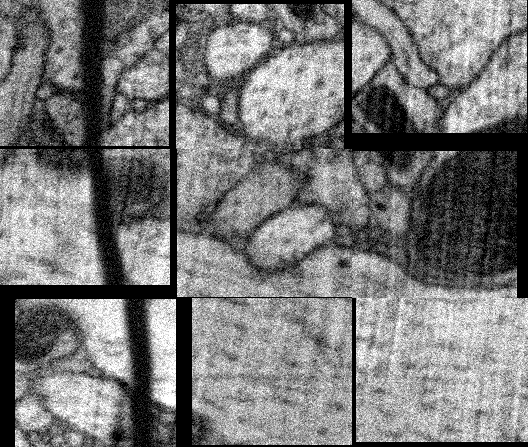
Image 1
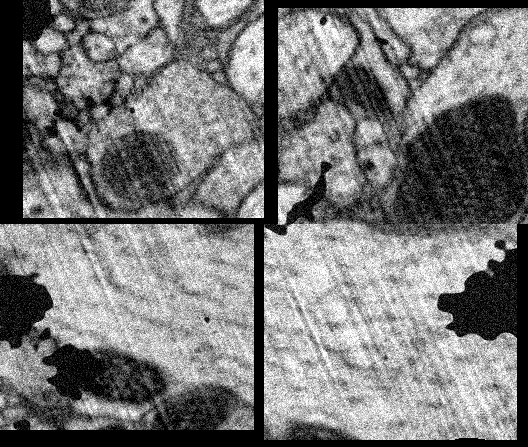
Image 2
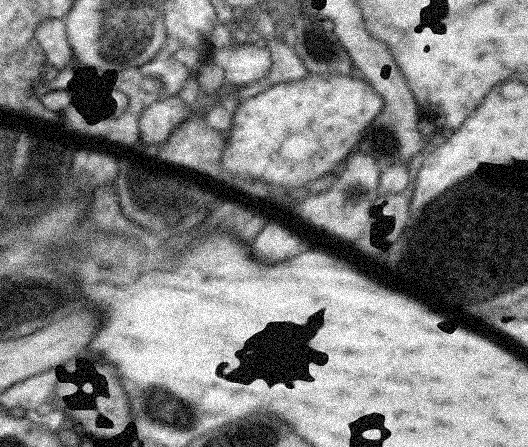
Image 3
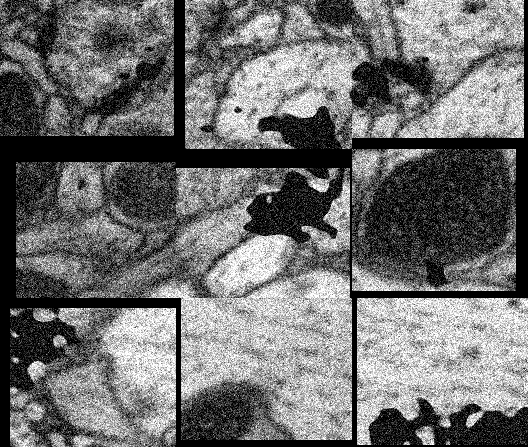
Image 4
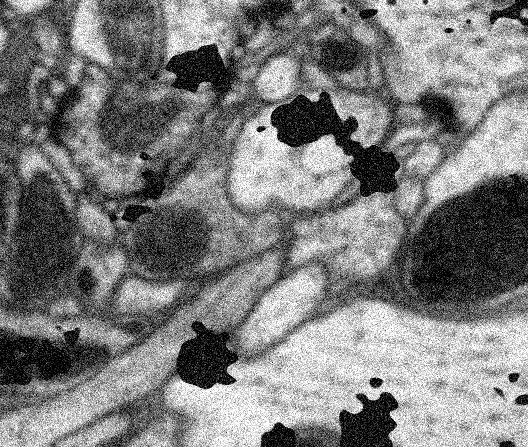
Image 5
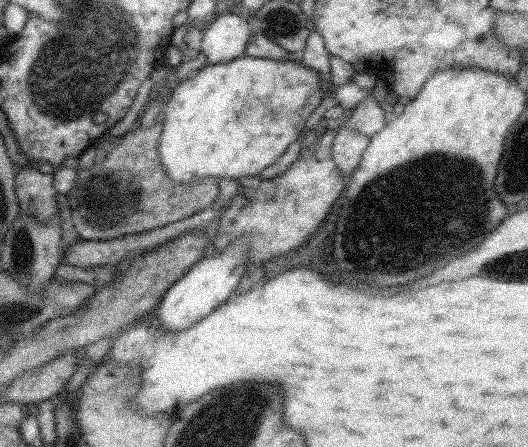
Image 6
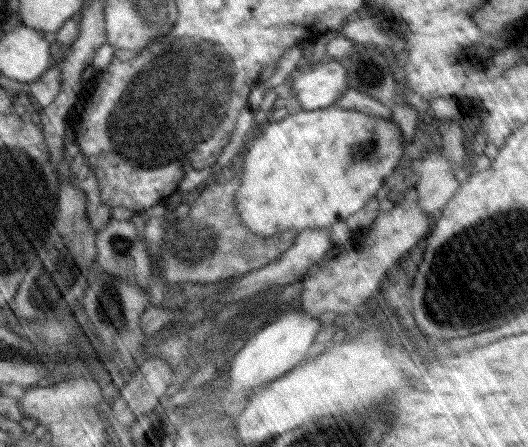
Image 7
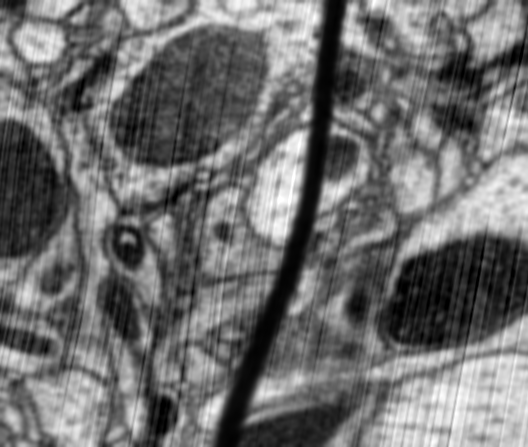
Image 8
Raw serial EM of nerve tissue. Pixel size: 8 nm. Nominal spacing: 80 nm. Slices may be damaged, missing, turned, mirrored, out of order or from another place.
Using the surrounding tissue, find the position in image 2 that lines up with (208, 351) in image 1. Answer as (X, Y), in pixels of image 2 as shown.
(173, 302)

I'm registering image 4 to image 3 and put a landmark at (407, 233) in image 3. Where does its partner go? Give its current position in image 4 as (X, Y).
(384, 189)

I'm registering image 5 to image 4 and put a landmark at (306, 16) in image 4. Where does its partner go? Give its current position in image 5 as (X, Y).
(309, 61)

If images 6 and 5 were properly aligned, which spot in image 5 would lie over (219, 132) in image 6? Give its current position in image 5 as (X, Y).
(281, 170)

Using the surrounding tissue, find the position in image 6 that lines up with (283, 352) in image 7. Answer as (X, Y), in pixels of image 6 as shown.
(199, 307)

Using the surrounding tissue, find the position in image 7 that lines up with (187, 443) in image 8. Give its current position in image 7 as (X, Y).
(184, 445)

